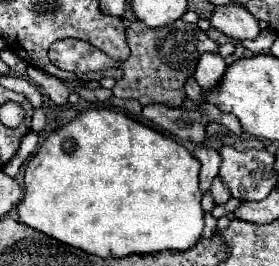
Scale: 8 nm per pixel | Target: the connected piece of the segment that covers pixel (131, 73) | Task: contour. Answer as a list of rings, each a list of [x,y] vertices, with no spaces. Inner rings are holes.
[[[136,20],[126,30],[126,38],[132,54],[128,62],[120,64],[124,78],[116,82],[112,92],[118,98],[134,98],[142,106],[154,102],[180,106],[186,98],[184,82],[194,76],[200,56],[204,52],[218,52],[218,44],[212,42],[196,24],[186,24],[182,20],[176,20],[164,28],[146,28]]]

